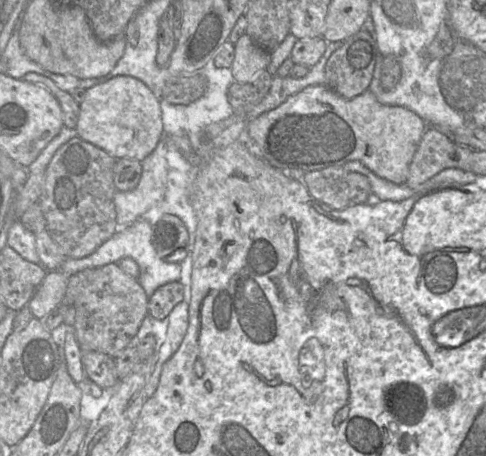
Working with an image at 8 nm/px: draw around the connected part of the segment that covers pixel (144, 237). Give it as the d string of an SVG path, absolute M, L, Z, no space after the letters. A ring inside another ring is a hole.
M138 219L127 227L120 227L109 240L103 243L91 255L80 259L67 258L60 266L59 270L66 275L72 275L86 269L117 263L123 258L132 258L136 261L140 269L137 281L143 287L146 295L150 298L160 286L169 282L179 281L181 276L181 265L164 261L156 252L151 242L151 236L151 222L147 219Z

